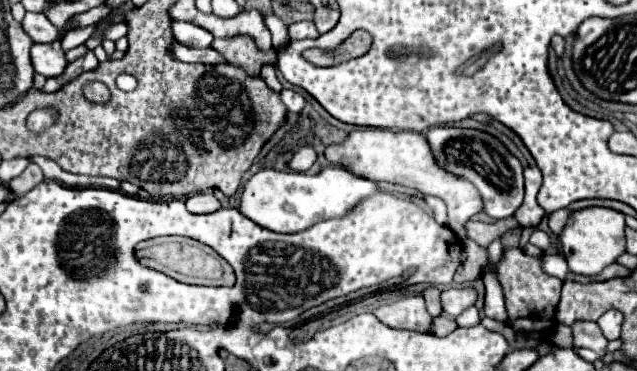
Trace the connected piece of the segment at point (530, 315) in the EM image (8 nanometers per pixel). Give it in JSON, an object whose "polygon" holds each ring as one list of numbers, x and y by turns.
{"polygon":[[505,248,499,262,493,266,497,280,501,282,505,294,507,322,515,332,549,332,555,324,555,310,559,304,559,294,563,282,541,270,541,258,527,256,521,248]]}

